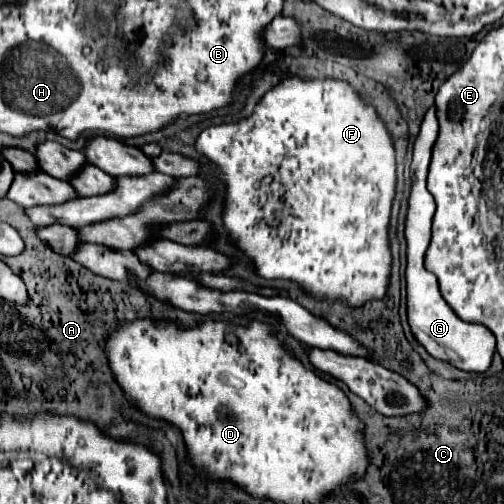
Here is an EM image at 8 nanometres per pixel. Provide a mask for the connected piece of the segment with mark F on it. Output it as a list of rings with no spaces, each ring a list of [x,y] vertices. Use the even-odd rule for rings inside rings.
[[[296,75],[284,77],[274,89],[270,89],[260,103],[254,107],[254,113],[248,119],[240,119],[236,123],[222,123],[206,127],[196,139],[196,149],[213,161],[216,165],[216,179],[226,186],[226,204],[222,219],[226,230],[237,246],[252,261],[256,275],[262,279],[294,279],[300,289],[316,299],[316,301],[332,301],[346,303],[348,307],[360,307],[368,301],[382,299],[390,287],[390,271],[392,271],[392,251],[390,251],[390,213],[396,195],[396,149],[394,137],[378,117],[378,111],[372,103],[366,103],[362,93],[358,93],[348,81],[338,79],[300,79]],[[278,217],[282,217],[282,225],[278,225]]]

